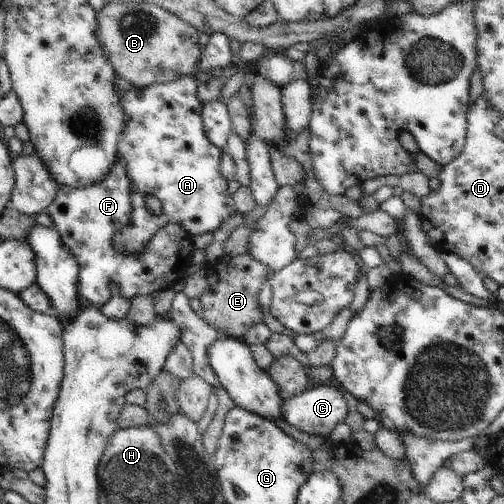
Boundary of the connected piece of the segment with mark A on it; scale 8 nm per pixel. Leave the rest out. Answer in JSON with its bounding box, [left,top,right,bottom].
[113,74,238,255]

